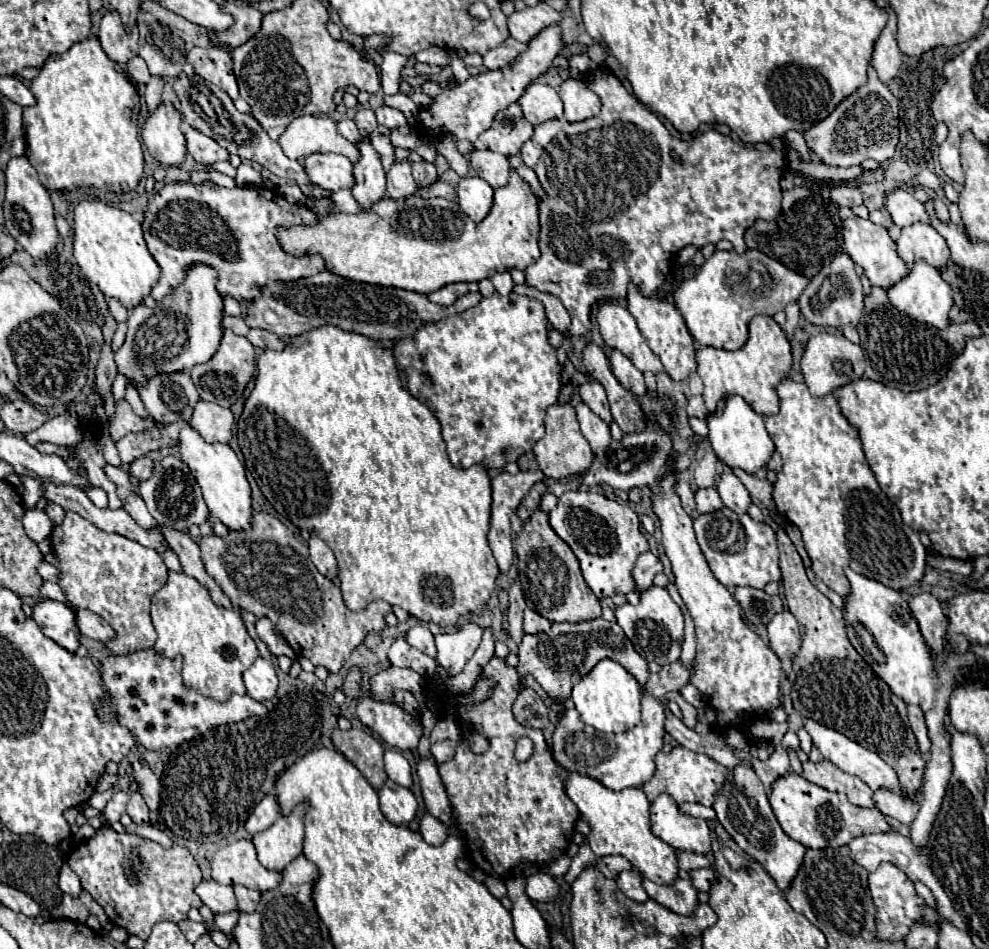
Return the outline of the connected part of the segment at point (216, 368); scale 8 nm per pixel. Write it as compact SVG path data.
M225 329L217 353L205 365L195 365L191 369L191 379L203 401L211 403L219 401L219 405L231 407L233 401L237 401L243 395L253 373L255 373L255 347L249 343L247 337L239 337L233 331Z

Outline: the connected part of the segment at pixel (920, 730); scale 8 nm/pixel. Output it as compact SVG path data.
M907 705L907 713L909 713L909 725L917 737L917 745L919 745L919 751L923 755L923 759L929 757L929 751L931 751L931 741L929 741L929 735L927 735L927 725L925 725L925 717L923 717L923 711L919 705Z

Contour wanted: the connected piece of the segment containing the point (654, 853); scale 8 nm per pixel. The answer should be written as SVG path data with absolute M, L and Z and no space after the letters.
M571 773L567 777L567 795L577 805L581 819L591 825L589 845L597 857L603 855L623 855L631 861L631 865L647 879L657 885L671 885L679 875L677 867L677 851L661 841L651 831L649 819L649 801L639 787L625 789L625 795L603 787L599 781L591 777L583 777Z

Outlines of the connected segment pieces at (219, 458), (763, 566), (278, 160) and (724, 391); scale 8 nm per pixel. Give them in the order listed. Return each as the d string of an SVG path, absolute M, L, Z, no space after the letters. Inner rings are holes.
M191 427L181 429L179 451L181 451L181 459L189 465L191 473L195 475L211 515L219 519L227 529L233 531L251 529L251 515L253 515L251 487L245 477L245 467L235 455L235 451L223 443L205 443L203 437Z
M725 507L709 515L699 515L693 521L693 529L697 533L699 547L719 583L727 587L749 585L763 589L769 581L781 581L775 531L767 523L757 523L749 515L737 515Z
M179 75L173 83L173 91L181 101L181 113L183 119L197 131L209 135L211 139L215 139L221 147L225 147L229 153L237 153L243 161L257 161L259 165L263 165L267 171L275 173L281 179L291 179L297 185L313 185L311 179L307 177L303 165L299 161L289 159L283 149L279 147L277 141L271 141L269 135L265 133L265 129L251 117L251 115L243 115L235 109L233 101L229 99L229 95L217 87L211 87L209 83L205 83L203 79L187 79L187 75Z
M757 315L749 325L749 339L739 350L727 351L714 347L701 347L697 351L697 373L703 381L703 399L709 413L715 413L717 403L729 395L741 395L755 413L775 415L779 411L777 385L789 375L793 357L791 345L783 329L775 323L773 317Z

